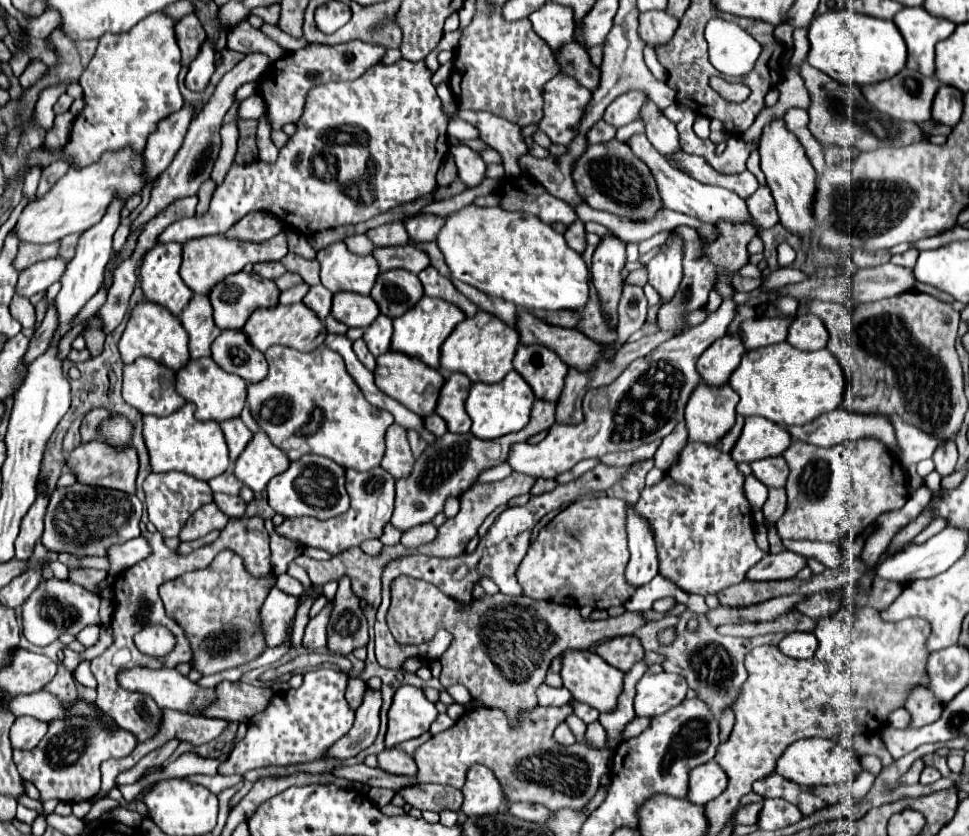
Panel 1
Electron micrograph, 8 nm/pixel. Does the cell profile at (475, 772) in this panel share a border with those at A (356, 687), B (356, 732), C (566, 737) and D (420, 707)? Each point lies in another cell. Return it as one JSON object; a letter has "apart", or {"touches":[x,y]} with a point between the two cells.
{"A":"apart","B":"apart","C":"apart","D":"apart"}

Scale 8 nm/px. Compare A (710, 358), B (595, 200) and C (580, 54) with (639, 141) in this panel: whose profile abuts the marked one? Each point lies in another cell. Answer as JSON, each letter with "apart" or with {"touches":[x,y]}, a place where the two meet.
{"A":"apart","B":{"touches":[648,170]},"C":"apart"}

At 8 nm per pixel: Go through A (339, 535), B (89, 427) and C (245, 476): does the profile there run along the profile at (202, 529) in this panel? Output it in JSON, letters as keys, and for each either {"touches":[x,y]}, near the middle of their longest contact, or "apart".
{"A":"apart","B":"apart","C":"apart"}

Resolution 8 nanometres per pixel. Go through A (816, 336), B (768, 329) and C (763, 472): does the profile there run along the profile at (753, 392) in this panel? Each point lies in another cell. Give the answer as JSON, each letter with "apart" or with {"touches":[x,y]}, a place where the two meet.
{"A":{"touches":[804,350]},"B":{"touches":[766,345]},"C":"apart"}

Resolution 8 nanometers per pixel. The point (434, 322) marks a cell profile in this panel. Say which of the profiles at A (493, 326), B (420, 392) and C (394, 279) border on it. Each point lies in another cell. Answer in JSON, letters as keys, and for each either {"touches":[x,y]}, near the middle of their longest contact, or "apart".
{"A":{"touches":[444,341]},"B":{"touches":[416,358]},"C":{"touches":[408,310]}}

